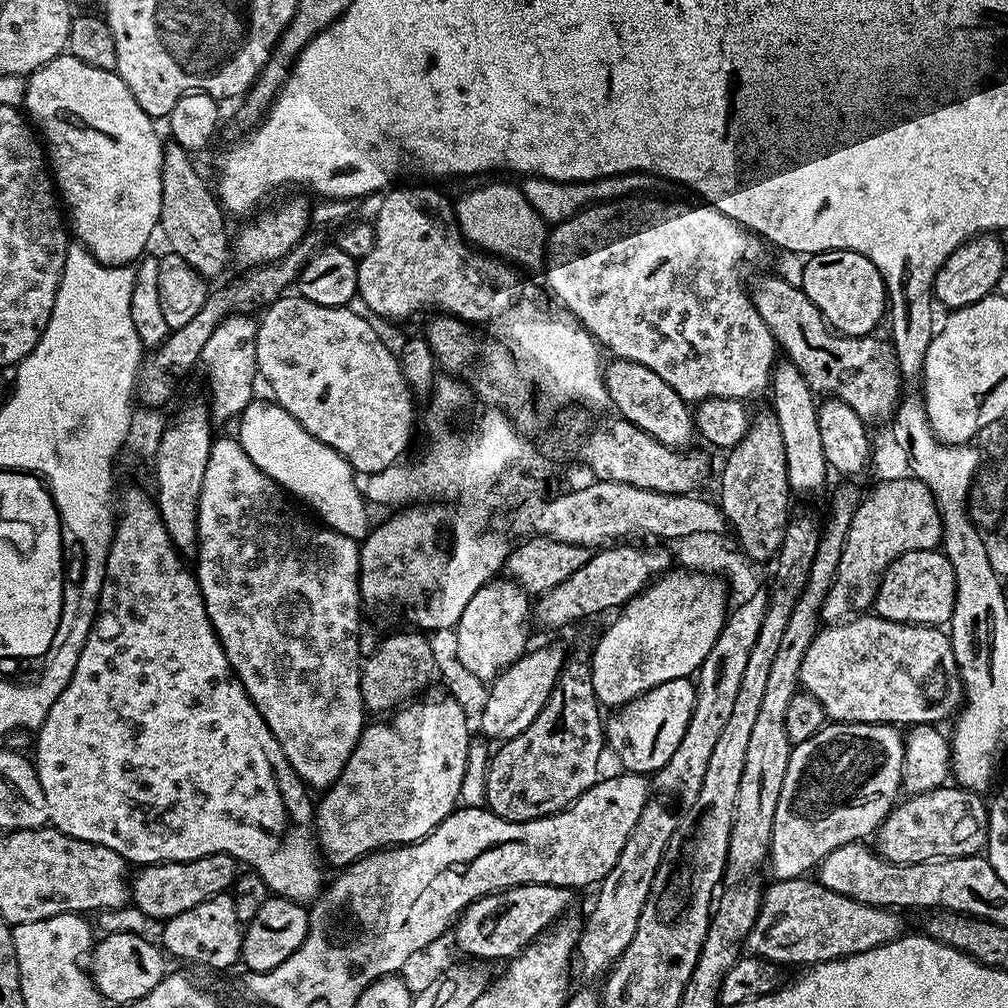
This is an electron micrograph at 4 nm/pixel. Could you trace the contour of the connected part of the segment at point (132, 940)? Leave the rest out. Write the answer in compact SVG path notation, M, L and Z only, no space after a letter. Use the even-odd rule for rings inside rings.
M112 932L105 940L97 939L90 953L91 960L90 975L101 996L105 1001L112 1003L113 1000L114 1003L124 1006L131 1006L136 1000L141 1000L146 994L150 994L150 990L154 990L154 986L158 986L158 982L162 982L162 978L166 975L164 968L166 956L161 945L151 944L146 937L139 936L136 932Z

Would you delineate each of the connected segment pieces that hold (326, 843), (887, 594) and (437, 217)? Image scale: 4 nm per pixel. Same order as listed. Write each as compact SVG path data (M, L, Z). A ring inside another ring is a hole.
M442 694L437 700L424 700L421 704L416 703L417 702L409 702L403 705L403 707L391 717L393 720L390 721L389 724L369 723L367 727L365 727L364 731L360 733L360 741L354 746L354 750L350 754L350 758L346 762L342 774L334 781L331 788L327 789L327 791L321 795L324 797L318 800L318 803L315 805L314 835L316 842L323 859L327 861L327 863L329 860L329 862L336 867L336 870L347 868L349 864L353 864L355 860L368 855L369 852L379 852L382 848L394 848L401 844L413 844L422 838L426 838L426 834L433 832L433 830L435 830L447 816L455 812L458 807L463 772L466 770L467 744L470 737L467 728L467 717L462 710L462 706L449 694Z
M914 550L899 556L880 577L874 601L875 615L899 624L944 626L954 614L956 579L954 566L940 550Z
M395 188L379 197L380 209L374 219L372 249L356 266L359 303L364 303L373 317L381 316L384 320L408 320L415 312L436 308L432 310L441 310L472 326L494 319L499 312L507 313L520 296L521 273L501 257L485 252L464 239L462 229L456 225L453 201L448 201L438 189Z

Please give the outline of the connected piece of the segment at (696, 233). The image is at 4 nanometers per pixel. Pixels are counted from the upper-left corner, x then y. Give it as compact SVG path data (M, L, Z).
M654 194L628 195L617 200L591 204L575 212L568 220L555 225L548 234L546 259L542 265L542 273L548 279L548 288L564 303L563 311L580 327L585 328L607 355L609 352L609 357L629 360L638 366L646 366L646 370L654 370L654 374L658 374L658 378L662 378L662 382L673 388L685 402L699 402L710 398L751 401L751 396L756 396L763 388L765 391L769 387L774 361L778 356L777 342L770 334L766 322L762 322L762 314L758 314L754 306L746 280L744 284L740 277L740 267L747 260L759 258L761 237L734 222L734 218L726 218L726 214L703 202L679 204L676 200L659 200L652 195Z

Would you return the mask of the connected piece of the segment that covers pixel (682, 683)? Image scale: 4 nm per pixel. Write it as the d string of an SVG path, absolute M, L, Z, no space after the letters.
M674 678L670 682L662 682L662 686L654 686L637 700L630 701L624 707L615 709L606 720L606 744L632 774L654 774L666 762L670 762L670 754L678 750L678 742L682 742L682 734L686 734L686 726L690 722L690 714L696 701L696 686L691 679Z

